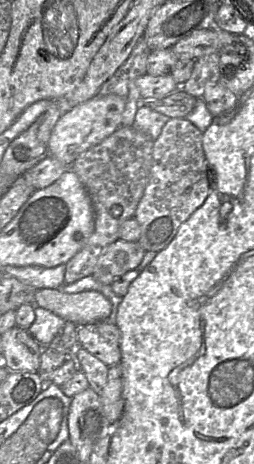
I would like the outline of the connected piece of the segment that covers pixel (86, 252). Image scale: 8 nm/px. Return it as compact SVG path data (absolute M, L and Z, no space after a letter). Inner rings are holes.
M119 126L99 144L82 152L70 166L90 196L94 230L83 247L65 264L65 284L92 275L101 253L119 240L121 224L134 217L148 184L152 165L153 140L132 126Z

